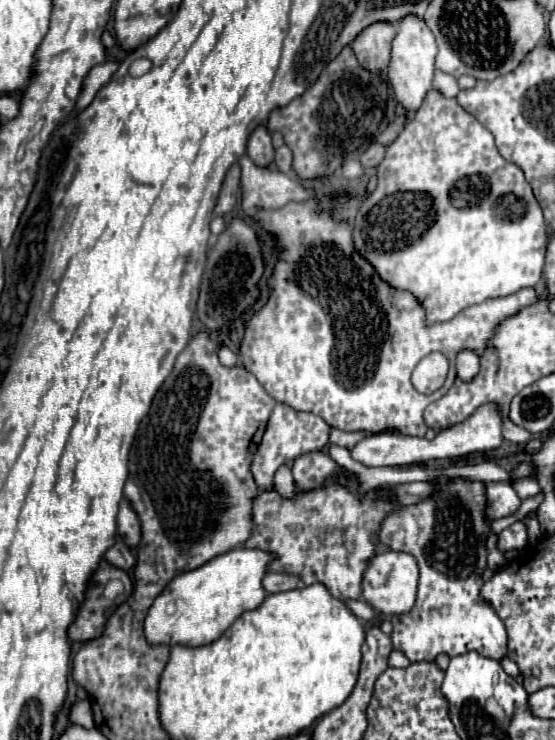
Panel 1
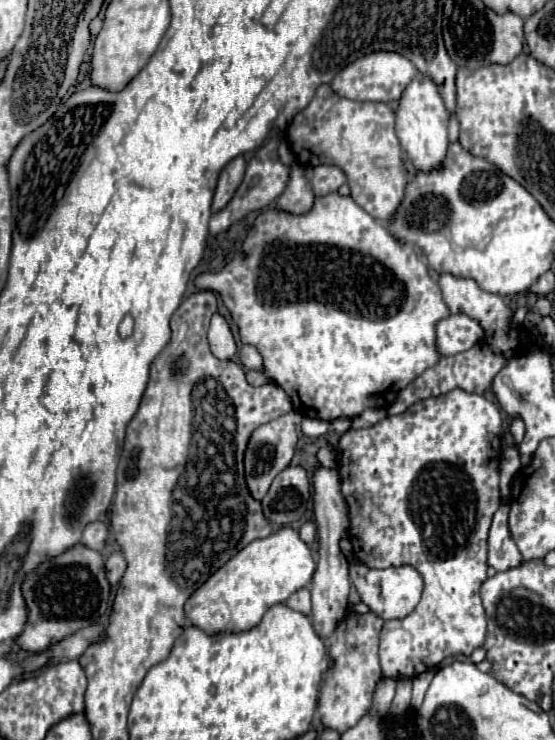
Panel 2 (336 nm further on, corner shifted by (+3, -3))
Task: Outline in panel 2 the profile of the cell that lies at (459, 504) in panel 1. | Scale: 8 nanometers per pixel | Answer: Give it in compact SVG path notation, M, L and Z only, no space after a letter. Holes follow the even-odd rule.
M453 389L449 393L429 397L423 401L413 403L403 411L401 415L391 415L387 419L381 419L379 423L365 427L365 429L349 429L339 439L339 479L341 479L341 491L349 507L349 539L353 545L355 559L371 569L387 569L387 567L399 567L399 565L411 565L417 569L417 573L425 581L421 603L415 607L413 613L409 613L405 619L393 619L385 621L381 631L381 643L379 643L379 659L381 659L381 671L383 677L389 679L413 679L417 673L423 673L425 669L437 667L445 657L451 655L471 655L473 649L481 647L487 633L487 621L485 611L479 599L479 587L487 579L487 533L491 527L493 513L499 507L499 457L503 449L503 417L501 409L495 401L489 401L487 395L469 393L463 389Z

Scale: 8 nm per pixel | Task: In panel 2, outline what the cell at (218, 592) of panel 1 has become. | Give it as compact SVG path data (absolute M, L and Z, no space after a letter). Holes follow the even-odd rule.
M281 527L269 537L255 539L243 547L215 575L211 575L211 579L207 579L207 583L203 583L203 587L199 587L187 601L187 617L195 627L207 633L249 631L261 621L269 607L285 603L295 591L307 587L315 569L315 557L309 545L299 537L299 531Z

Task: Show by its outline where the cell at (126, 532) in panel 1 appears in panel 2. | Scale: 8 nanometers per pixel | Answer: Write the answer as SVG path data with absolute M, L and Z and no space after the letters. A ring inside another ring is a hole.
M121 551L111 553L109 559L107 559L107 581L109 581L111 585L117 585L117 583L121 581L123 573L125 573L125 567L127 567L127 563L125 563Z

